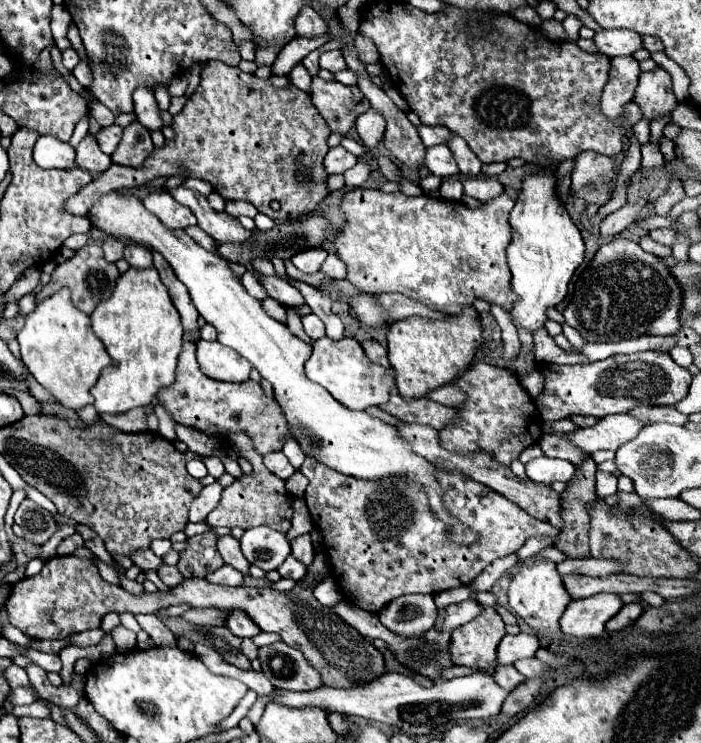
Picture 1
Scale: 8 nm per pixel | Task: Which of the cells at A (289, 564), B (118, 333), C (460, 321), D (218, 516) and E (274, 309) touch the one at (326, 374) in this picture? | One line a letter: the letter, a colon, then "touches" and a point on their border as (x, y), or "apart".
A: apart
B: apart
C: touches (395, 379)
D: apart
E: apart

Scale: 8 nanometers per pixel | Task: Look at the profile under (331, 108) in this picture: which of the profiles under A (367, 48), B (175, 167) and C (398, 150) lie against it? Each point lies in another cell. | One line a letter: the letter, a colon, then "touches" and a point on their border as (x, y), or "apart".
A: apart
B: touches (319, 114)
C: touches (360, 91)

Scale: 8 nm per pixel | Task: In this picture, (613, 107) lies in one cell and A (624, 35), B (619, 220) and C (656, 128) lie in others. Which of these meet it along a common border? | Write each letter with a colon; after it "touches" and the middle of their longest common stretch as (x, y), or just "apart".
A: touches (621, 56)
B: apart
C: apart

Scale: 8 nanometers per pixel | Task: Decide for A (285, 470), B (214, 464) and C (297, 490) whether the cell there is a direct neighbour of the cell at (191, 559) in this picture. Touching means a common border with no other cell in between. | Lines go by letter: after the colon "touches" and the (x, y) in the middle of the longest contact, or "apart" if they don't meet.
A: apart
B: apart
C: apart

